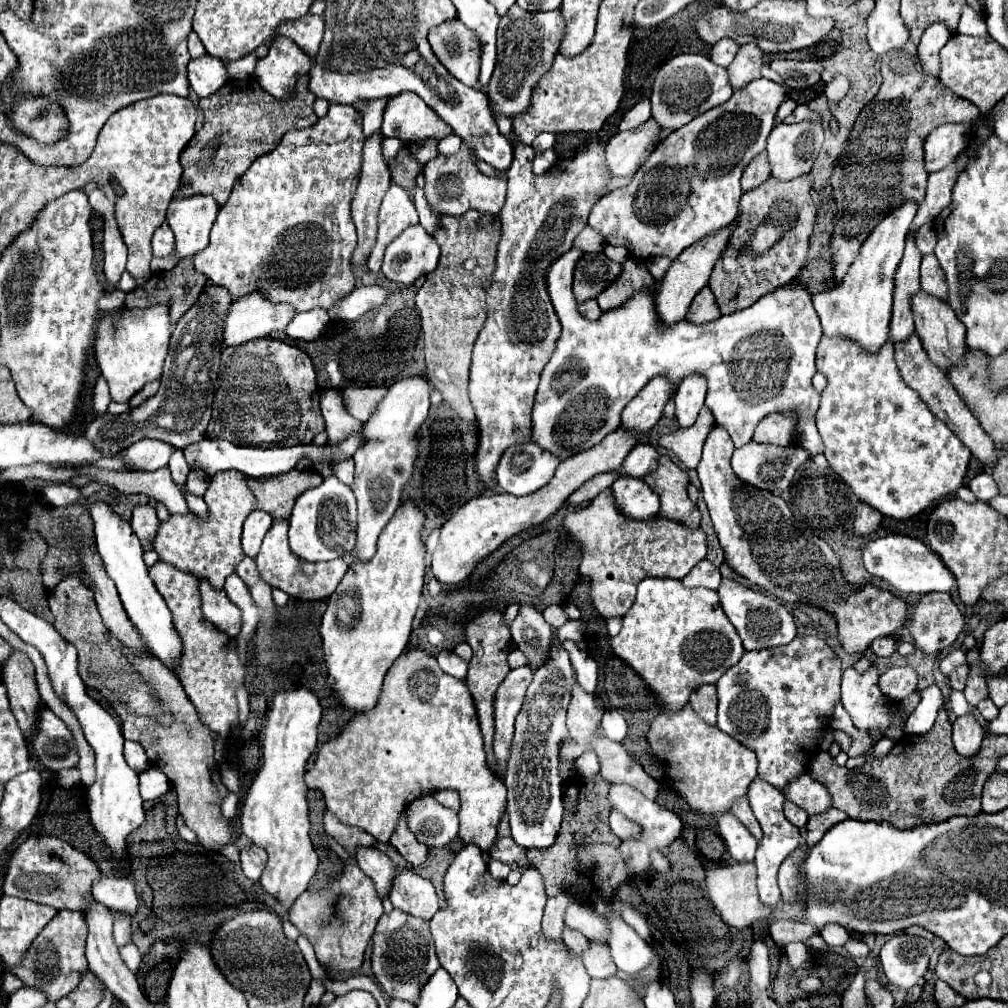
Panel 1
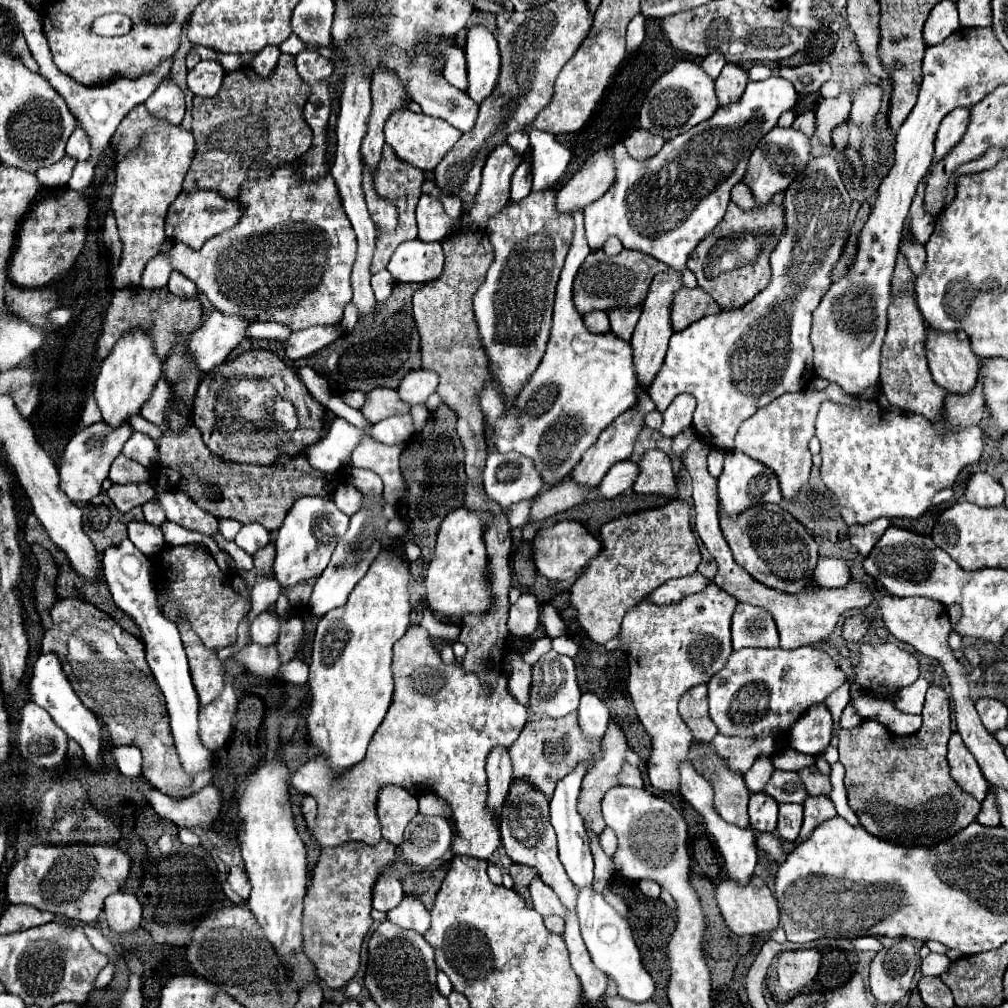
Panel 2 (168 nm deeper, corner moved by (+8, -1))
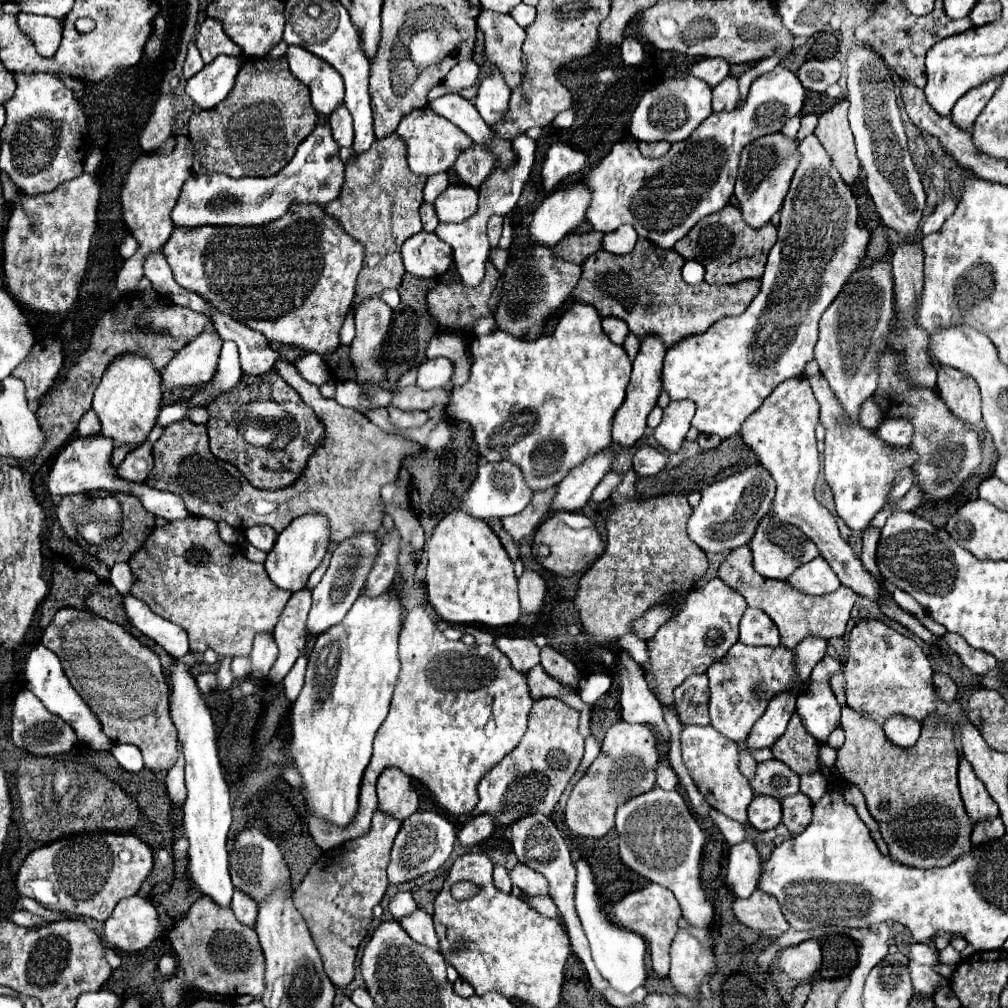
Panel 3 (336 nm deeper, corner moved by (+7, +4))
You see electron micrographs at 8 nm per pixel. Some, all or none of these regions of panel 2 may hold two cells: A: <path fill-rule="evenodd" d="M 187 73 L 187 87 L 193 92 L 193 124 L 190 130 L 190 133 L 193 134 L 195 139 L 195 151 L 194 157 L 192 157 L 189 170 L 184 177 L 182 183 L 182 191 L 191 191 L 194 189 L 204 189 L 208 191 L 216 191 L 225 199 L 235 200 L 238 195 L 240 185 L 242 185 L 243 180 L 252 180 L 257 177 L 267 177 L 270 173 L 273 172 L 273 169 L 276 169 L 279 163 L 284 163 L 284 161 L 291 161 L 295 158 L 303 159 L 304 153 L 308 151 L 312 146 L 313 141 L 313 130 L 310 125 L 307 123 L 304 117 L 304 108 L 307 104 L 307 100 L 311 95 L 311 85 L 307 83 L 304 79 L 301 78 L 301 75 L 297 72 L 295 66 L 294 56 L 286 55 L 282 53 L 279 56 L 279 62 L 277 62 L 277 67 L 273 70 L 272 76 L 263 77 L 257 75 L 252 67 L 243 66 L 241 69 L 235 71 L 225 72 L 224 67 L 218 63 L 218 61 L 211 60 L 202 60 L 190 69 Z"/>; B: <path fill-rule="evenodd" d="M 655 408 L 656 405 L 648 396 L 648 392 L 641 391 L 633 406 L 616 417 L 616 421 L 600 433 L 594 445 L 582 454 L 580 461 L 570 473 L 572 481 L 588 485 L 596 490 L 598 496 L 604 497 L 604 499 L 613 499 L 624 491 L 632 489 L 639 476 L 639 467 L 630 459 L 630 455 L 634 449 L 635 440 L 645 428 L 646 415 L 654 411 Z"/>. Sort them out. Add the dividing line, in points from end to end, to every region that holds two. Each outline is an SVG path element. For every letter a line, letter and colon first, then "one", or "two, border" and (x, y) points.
A: two, border (226, 72), (218, 90), (212, 96), (194, 96)
B: two, border (629, 459), (626, 458), (615, 462), (606, 471), (596, 490)

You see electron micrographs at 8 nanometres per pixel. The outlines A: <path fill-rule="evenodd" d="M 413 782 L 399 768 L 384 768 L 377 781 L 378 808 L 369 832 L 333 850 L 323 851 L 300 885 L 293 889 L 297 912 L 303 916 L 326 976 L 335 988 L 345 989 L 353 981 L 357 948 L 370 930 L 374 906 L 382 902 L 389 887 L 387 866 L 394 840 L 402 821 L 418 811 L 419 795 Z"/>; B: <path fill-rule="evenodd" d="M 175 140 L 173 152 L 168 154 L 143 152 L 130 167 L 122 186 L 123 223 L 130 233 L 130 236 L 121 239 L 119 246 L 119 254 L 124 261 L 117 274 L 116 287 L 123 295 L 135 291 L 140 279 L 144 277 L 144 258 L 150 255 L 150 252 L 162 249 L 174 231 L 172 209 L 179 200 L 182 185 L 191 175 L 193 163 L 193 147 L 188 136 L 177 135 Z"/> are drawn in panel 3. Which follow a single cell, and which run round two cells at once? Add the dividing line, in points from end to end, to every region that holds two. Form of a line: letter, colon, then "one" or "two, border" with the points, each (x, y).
A: two, border (378, 808), (393, 814), (401, 821)
B: two, border (130, 236), (135, 239), (139, 247), (130, 257), (124, 260)

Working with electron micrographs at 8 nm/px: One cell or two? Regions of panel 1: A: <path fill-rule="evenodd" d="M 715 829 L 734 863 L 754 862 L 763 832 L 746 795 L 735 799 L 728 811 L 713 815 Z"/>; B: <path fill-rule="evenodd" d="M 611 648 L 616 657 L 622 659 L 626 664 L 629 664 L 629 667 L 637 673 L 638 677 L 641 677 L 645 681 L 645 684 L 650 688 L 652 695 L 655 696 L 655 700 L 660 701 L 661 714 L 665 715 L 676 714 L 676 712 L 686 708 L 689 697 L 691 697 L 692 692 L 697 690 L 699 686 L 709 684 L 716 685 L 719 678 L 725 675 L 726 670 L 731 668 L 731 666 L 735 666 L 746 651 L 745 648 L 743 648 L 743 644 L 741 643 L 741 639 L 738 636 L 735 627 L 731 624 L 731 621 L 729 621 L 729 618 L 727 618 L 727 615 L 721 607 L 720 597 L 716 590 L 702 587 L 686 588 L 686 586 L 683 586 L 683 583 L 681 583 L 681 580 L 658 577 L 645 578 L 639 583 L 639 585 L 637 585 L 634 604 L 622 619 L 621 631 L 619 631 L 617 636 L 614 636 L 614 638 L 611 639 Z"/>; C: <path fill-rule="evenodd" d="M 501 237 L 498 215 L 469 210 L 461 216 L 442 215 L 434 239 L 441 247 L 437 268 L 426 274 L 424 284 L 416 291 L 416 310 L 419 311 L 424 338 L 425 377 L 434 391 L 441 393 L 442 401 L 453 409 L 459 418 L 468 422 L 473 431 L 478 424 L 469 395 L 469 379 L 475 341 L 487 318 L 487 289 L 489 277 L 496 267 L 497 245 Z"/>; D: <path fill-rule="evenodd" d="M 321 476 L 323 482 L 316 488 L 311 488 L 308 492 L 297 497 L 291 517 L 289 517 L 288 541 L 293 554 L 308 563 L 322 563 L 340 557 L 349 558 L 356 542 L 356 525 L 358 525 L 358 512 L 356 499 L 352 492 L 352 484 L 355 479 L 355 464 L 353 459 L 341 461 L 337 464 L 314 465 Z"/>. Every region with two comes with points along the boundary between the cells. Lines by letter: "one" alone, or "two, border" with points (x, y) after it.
A: two, border (729, 809), (743, 825), (758, 840)
B: one
C: one
D: two, border (324, 478), (328, 475), (334, 475), (351, 487)

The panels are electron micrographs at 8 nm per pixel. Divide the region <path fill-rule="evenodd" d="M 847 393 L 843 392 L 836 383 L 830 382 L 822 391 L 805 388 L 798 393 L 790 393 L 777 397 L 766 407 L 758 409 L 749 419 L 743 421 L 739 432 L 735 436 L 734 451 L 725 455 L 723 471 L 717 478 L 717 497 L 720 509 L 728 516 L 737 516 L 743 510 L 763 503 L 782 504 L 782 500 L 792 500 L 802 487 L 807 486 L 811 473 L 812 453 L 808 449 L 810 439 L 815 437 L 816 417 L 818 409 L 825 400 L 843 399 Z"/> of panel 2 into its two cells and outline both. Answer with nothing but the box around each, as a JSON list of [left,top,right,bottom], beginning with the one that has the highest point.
[[734,382,847,500],[717,451,782,516]]

